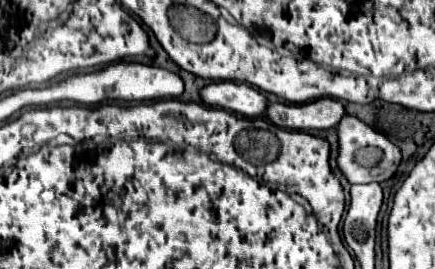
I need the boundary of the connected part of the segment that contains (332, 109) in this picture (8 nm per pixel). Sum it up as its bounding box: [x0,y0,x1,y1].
[266,99,346,131]

